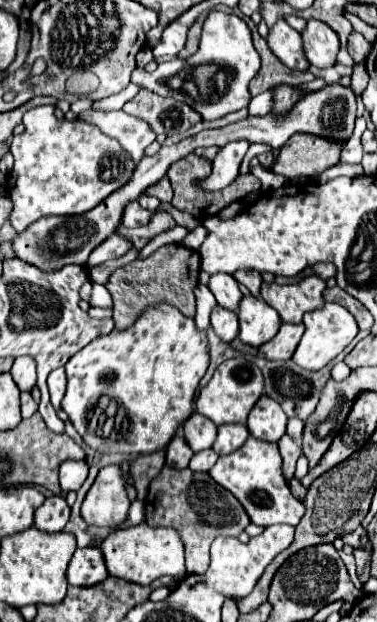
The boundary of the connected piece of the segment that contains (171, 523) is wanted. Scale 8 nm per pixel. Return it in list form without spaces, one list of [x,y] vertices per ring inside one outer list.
[[[163,467],[161,473],[151,481],[145,505],[145,521],[153,527],[161,525],[161,507],[163,507],[163,525],[177,529],[185,545],[187,573],[205,573],[209,567],[209,545],[219,535],[239,535],[249,523],[249,515],[237,497],[223,489],[211,479],[209,473],[191,473],[191,469],[173,469]]]

